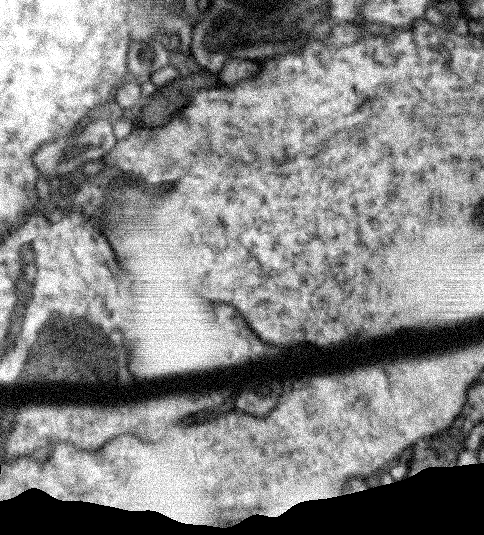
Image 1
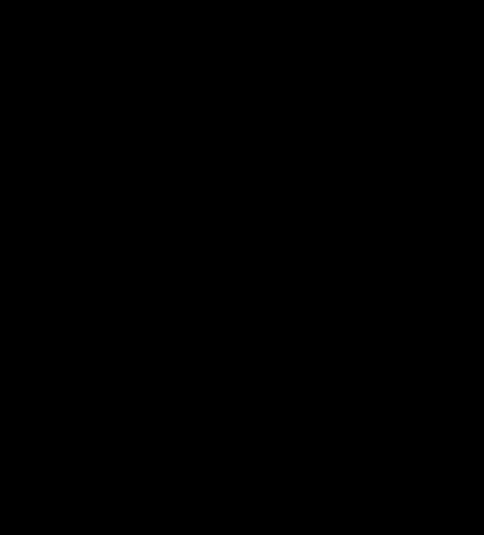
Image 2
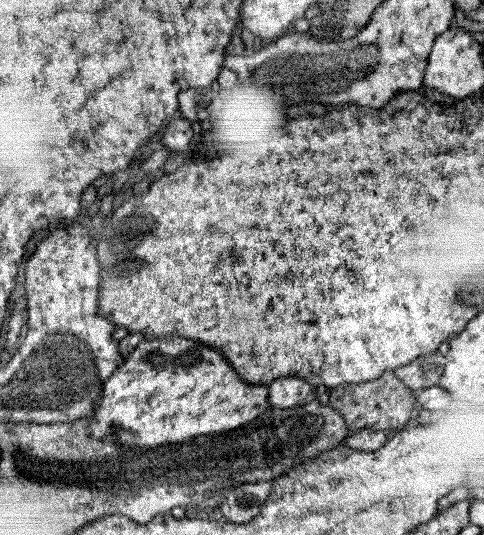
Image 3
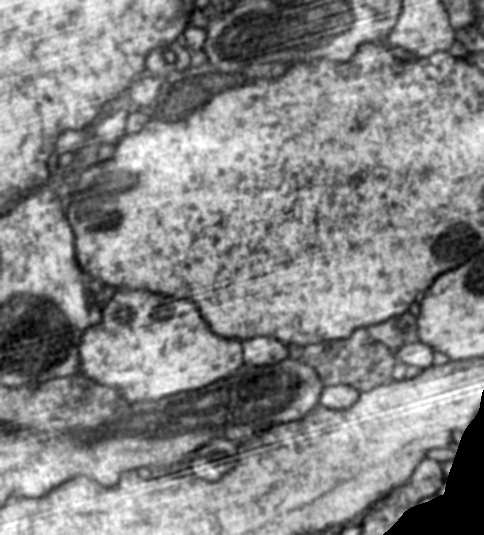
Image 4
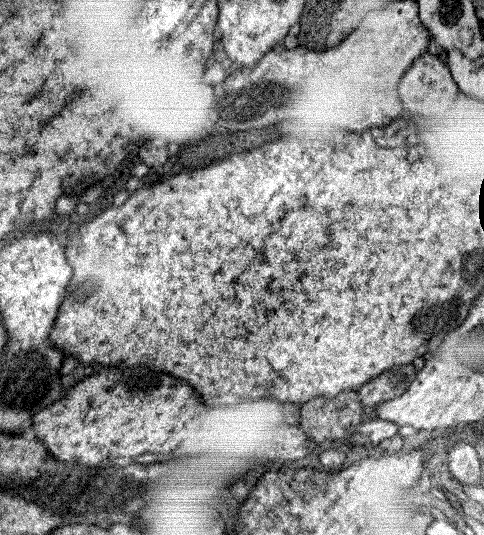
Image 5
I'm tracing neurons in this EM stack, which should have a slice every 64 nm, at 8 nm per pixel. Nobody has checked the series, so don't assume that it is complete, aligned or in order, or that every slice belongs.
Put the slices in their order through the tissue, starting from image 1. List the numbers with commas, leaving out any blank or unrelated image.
1, 4, 3, 5

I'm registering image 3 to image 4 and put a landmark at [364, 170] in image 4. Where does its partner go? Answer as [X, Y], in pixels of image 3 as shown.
[395, 211]

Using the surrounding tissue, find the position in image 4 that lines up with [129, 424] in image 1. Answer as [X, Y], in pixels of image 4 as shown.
[81, 471]

